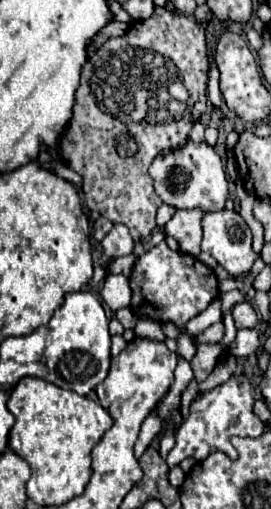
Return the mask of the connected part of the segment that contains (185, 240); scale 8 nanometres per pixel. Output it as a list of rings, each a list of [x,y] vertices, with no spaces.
[[[178,210],[164,226],[164,234],[172,236],[178,242],[180,252],[192,254],[194,258],[200,254],[200,238],[202,238],[200,218],[202,216],[204,216],[202,210]]]

